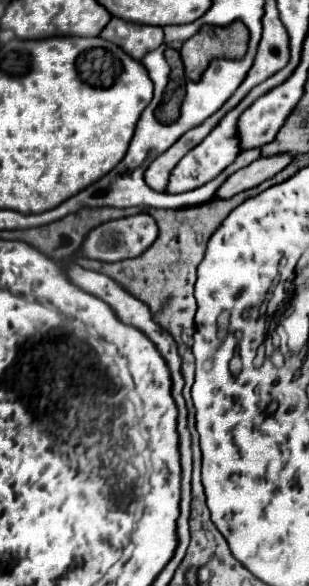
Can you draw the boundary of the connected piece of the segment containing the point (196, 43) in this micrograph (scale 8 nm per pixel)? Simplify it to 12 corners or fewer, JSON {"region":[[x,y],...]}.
{"region":[[204,25],[184,41],[186,77],[198,81],[216,57],[242,59],[248,29]]}

